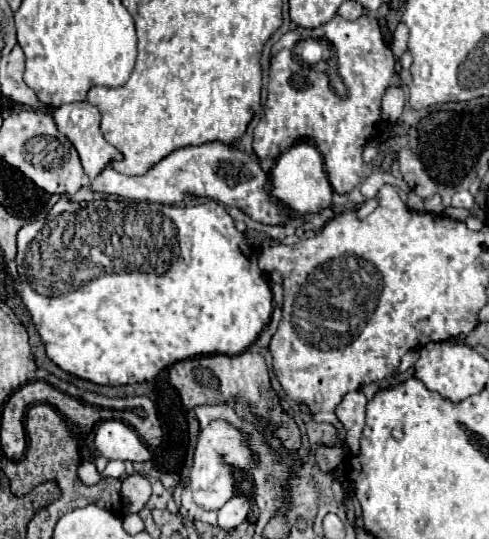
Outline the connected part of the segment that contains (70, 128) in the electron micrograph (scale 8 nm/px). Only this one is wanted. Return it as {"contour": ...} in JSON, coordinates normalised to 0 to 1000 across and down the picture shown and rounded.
{"contour":[[[162,187],[162,191],[141,191],[141,195],[125,195],[117,202],[104,206],[104,217],[117,232],[117,239],[149,265],[149,273],[157,276],[162,284],[162,295],[166,295],[166,306],[174,314],[174,321],[190,332],[190,325],[198,325],[198,317],[211,317],[219,310],[219,302],[227,295],[247,295],[243,280],[235,280],[231,269],[223,269],[211,250],[207,250],[207,239],[202,239],[202,206],[178,191],[178,187]]]}

